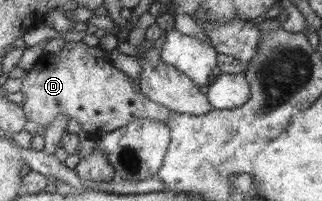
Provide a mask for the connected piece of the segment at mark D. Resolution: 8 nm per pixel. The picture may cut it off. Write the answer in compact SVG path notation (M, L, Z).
M83 41L66 42L57 54L45 54L22 78L20 89L25 96L22 107L28 120L46 130L60 114L68 120L77 120L91 137L127 126L136 118L155 118L159 122L169 116L169 109L149 100L139 85L110 61L110 52L100 46L89 46Z

